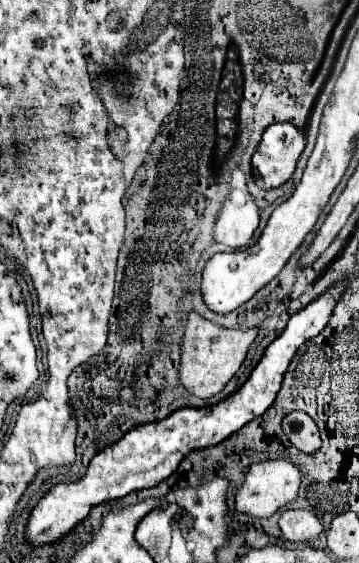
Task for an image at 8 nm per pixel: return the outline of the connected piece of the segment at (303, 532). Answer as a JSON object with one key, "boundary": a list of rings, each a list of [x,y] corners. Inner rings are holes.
{"boundary":[[[285,510],[279,518],[279,528],[287,540],[303,542],[319,536],[323,532],[323,522],[307,510]]]}

